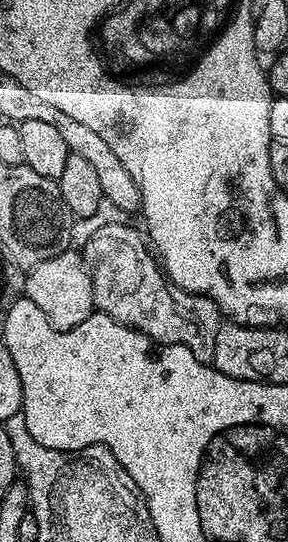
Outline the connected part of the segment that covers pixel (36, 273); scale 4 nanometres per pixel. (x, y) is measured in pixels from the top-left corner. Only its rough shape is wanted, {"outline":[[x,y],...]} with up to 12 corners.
{"outline":[[78,251],[30,269],[23,284],[57,330],[96,311],[91,269]]}

